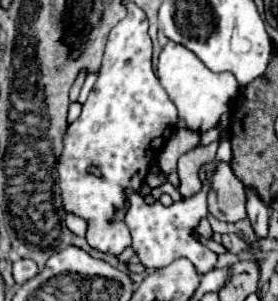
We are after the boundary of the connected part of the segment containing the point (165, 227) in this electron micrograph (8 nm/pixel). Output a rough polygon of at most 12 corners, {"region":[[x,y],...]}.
{"region":[[202,191],[170,207],[132,193],[124,225],[142,265],[160,269],[178,257],[208,273],[212,253],[194,235],[208,215]]}

